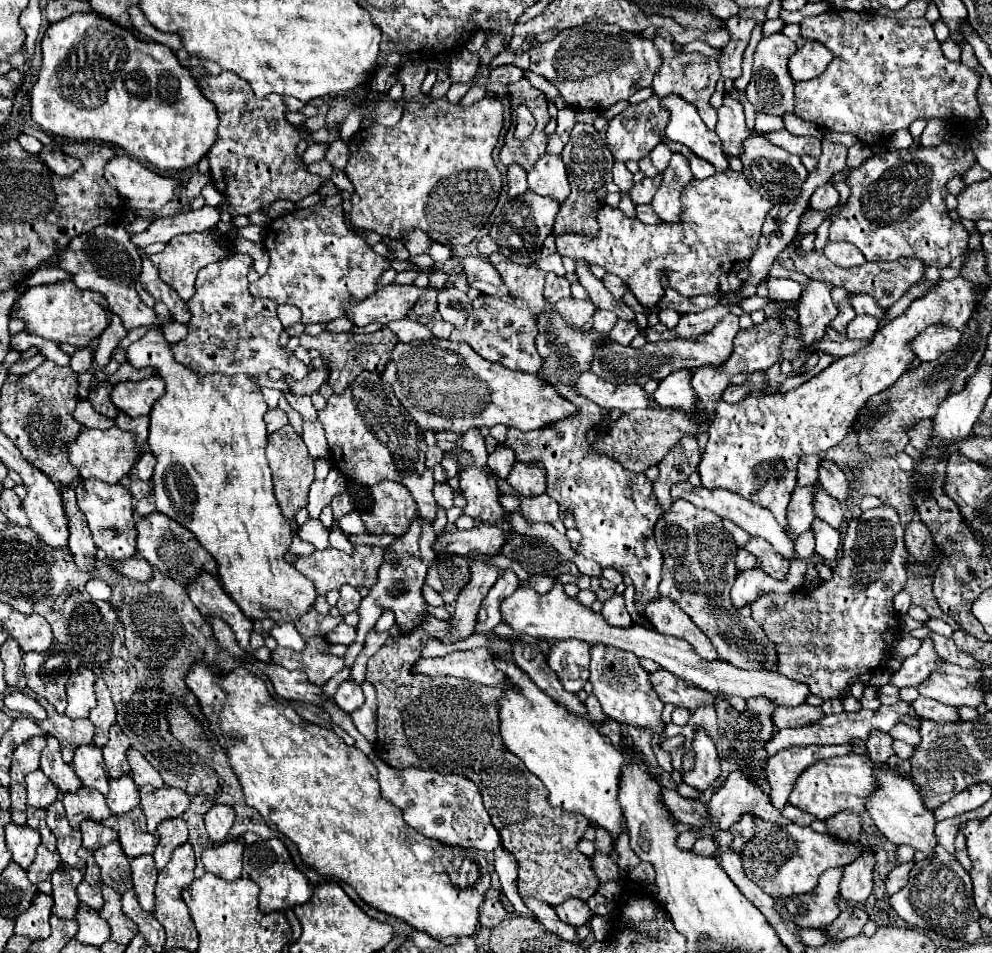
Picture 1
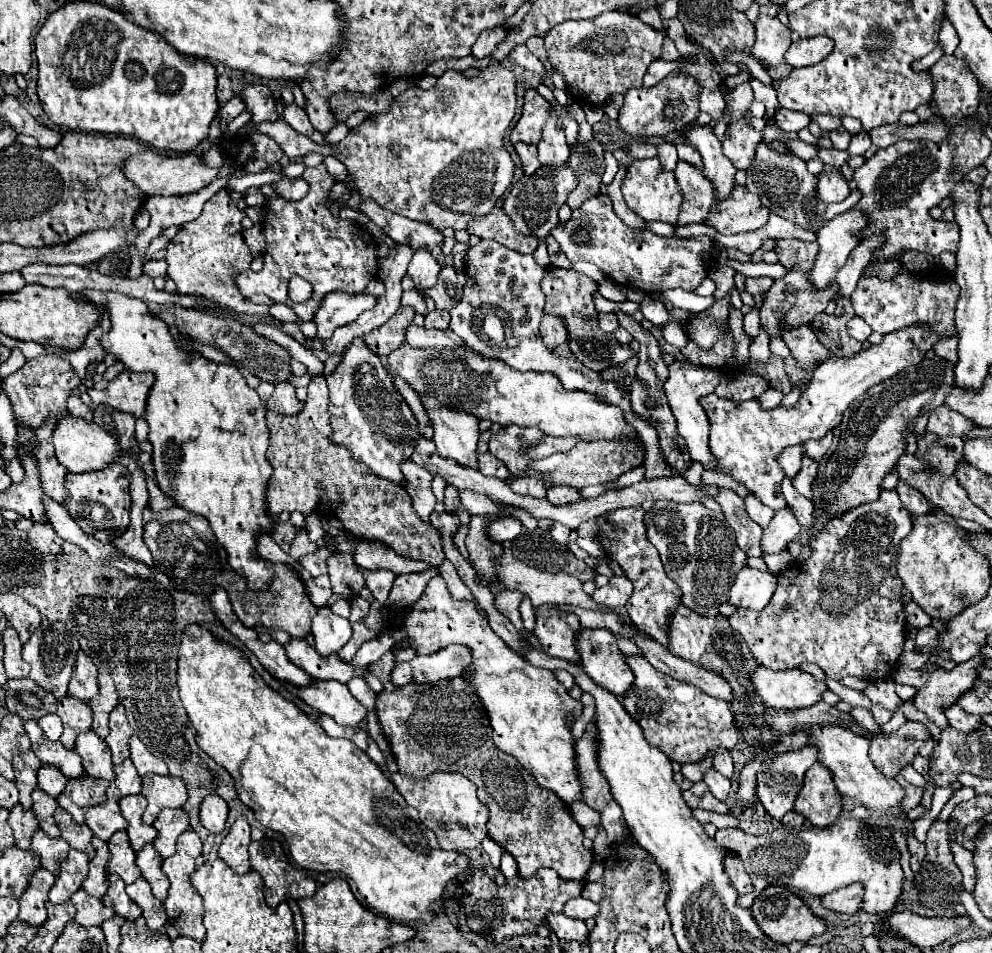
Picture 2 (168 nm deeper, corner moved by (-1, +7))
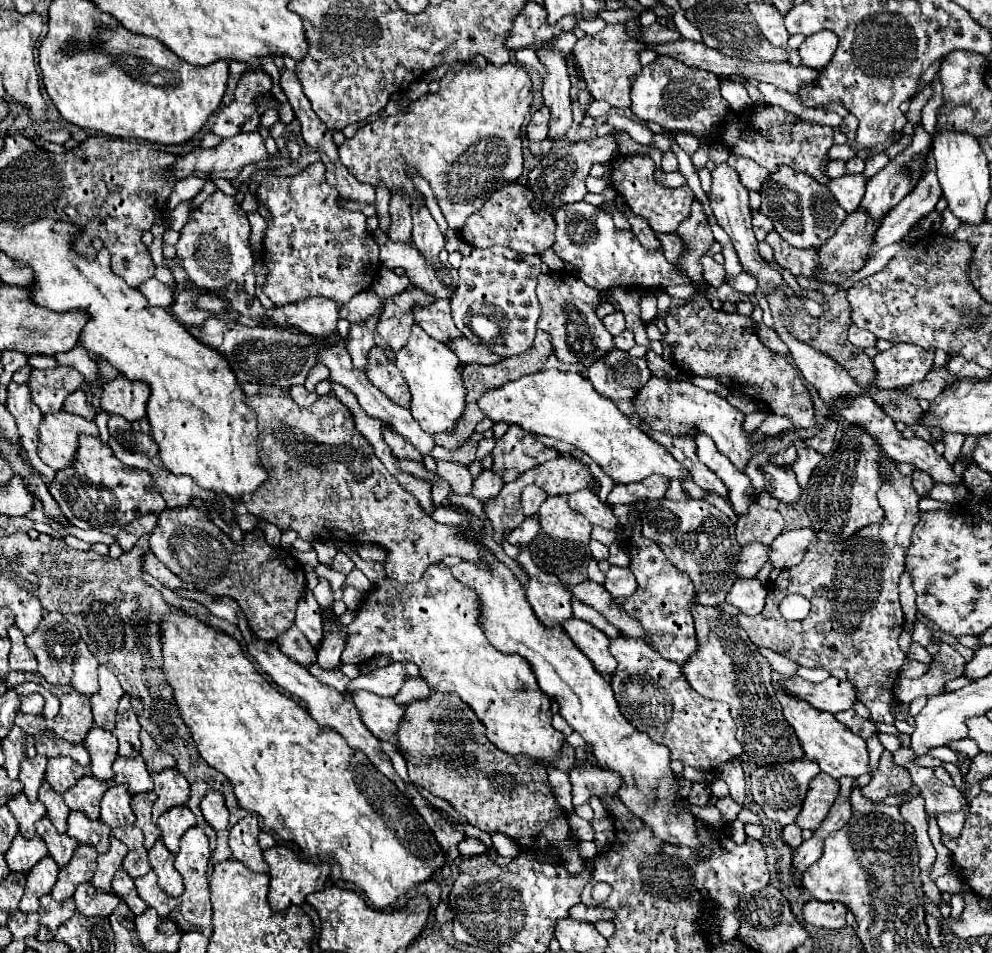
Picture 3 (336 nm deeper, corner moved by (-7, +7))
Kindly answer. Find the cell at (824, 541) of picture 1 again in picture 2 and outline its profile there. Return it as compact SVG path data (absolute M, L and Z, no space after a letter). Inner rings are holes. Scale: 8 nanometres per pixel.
M785 476L785 480L781 482L781 492L783 492L785 500L787 500L787 506L793 510L797 522L799 522L803 528L811 528L813 522L815 522L813 504L793 488L793 482L789 482L787 476Z

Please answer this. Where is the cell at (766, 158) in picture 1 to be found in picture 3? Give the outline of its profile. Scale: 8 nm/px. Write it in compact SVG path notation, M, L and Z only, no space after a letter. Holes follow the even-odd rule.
M779 166L775 174L767 176L761 190L761 212L773 220L773 228L795 248L819 248L843 224L847 212L835 202L827 186L815 182L809 174L799 174L791 166Z

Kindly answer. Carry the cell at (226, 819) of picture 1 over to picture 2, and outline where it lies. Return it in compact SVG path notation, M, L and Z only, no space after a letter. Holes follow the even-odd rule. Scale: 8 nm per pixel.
M213 794L209 798L203 798L203 802L201 802L201 814L199 816L201 816L201 824L209 832L213 832L213 834L221 832L225 828L227 814L229 814L229 808L225 806L223 798L219 798L217 794Z

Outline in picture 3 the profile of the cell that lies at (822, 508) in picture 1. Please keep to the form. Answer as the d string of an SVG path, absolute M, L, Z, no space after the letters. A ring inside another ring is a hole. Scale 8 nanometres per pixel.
M797 442L795 448L797 448L797 452L799 452L799 458L795 460L795 464L793 464L791 468L793 468L793 472L797 474L799 486L805 488L807 482L809 482L809 478L811 478L811 472L815 470L815 466L817 466L819 460L821 460L821 454L815 452L813 448L809 448L809 446L803 444L803 442Z

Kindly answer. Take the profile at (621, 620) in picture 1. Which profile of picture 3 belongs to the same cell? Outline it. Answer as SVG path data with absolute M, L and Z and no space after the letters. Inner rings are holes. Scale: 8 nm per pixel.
M617 566L609 568L603 586L613 598L627 598L637 590L637 582L635 582L635 576L631 574L631 570L617 568Z

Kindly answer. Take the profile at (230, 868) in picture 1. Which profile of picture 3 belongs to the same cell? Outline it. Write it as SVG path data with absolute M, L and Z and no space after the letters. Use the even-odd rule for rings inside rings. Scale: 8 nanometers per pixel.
M245 816L243 820L239 820L231 832L229 832L229 848L233 852L233 858L243 862L251 872L267 872L269 866L263 860L259 842L257 842L257 834L259 834L259 824L257 824L257 816Z

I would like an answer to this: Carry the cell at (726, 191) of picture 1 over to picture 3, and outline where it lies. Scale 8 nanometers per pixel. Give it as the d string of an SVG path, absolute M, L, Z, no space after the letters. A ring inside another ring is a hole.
M587 202L565 204L553 212L553 218L557 222L553 250L563 262L575 264L581 272L581 278L593 288L603 290L611 286L629 286L641 290L659 290L669 286L695 284L667 262L661 246L659 250L647 250L637 242L635 234L629 230L619 230L613 224L613 218L599 206L591 206Z

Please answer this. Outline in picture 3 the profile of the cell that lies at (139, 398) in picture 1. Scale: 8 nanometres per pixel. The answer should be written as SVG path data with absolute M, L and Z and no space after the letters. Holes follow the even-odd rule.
M119 374L115 380L103 386L101 408L109 414L119 414L129 422L145 416L145 404L149 398L149 386L143 382L131 382Z

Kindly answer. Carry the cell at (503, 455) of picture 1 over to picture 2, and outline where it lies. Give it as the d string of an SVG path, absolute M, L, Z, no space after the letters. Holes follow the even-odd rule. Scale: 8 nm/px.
M483 454L477 458L477 468L483 476L495 476L501 480L507 480L511 474L505 470L505 464L499 458L493 458L493 454Z

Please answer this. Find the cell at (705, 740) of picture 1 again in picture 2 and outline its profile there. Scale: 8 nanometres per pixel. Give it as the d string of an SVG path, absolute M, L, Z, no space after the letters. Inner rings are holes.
M707 770L703 780L707 782L707 786L709 786L711 794L713 794L717 800L721 800L721 802L725 802L725 800L727 800L729 790L731 790L731 782L729 782L725 776L721 776L721 774L719 774L719 772L715 772L715 770Z

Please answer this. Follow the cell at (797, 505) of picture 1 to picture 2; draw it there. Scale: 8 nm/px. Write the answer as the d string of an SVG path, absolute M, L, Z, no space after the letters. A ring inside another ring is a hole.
M787 506L783 510L775 512L769 526L763 528L763 536L761 536L763 556L785 550L787 544L799 536L799 532L801 532L801 526L793 518L793 512L789 512Z

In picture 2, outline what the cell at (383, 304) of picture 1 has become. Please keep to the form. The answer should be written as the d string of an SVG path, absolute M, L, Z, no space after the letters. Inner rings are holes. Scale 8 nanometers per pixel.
M329 292L317 312L313 314L313 322L317 324L317 338L327 340L333 336L337 326L345 326L355 322L365 310L369 310L377 300L367 294L345 294L345 292Z

